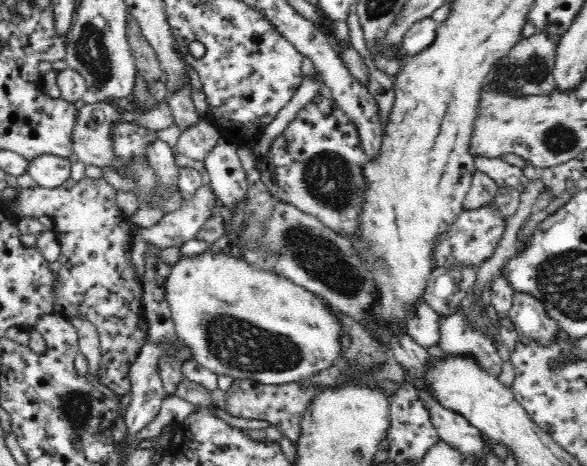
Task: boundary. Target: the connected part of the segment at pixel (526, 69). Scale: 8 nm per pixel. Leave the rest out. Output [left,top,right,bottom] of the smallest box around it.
[486,32,558,98]

